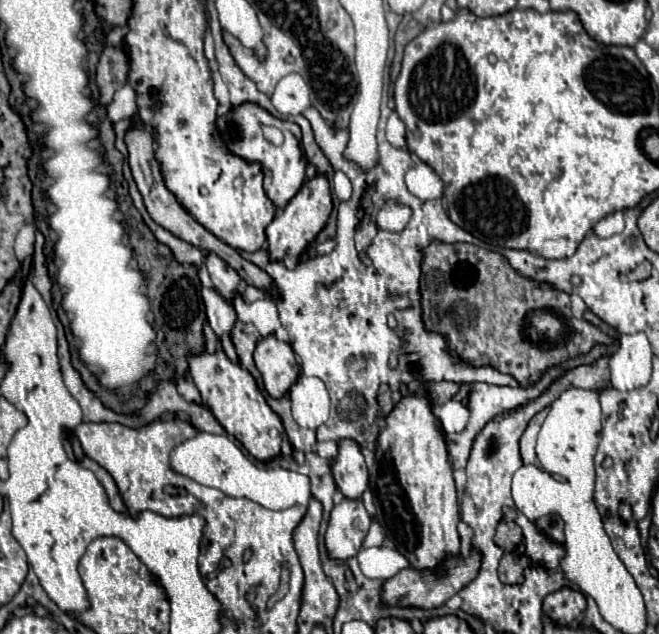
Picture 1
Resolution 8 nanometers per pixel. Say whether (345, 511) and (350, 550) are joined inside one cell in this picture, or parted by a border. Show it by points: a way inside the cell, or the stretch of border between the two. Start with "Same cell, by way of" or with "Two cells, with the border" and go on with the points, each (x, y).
Same cell, by way of (338, 543)

